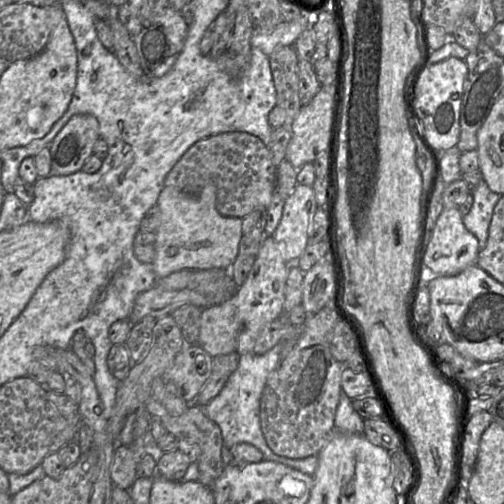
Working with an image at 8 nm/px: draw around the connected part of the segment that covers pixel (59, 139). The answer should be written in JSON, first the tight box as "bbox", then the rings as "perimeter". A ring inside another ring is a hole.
{"bbox":[50,114,100,175],"perimeter":[[[76,114],[50,144],[51,174],[70,175],[82,170],[100,138],[98,120],[91,114]]]}

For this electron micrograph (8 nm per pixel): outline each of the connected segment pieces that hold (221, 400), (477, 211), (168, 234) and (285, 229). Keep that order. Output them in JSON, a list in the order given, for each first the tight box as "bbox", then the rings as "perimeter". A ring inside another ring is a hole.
[{"bbox":[204,341,318,476],"perimeter":[[[281,341],[264,354],[254,352],[240,355],[237,368],[229,376],[219,394],[204,407],[209,419],[214,421],[221,429],[224,446],[222,448],[222,461],[224,465],[231,463],[229,448],[237,443],[250,443],[258,448],[264,459],[287,465],[302,473],[313,476],[318,466],[318,455],[311,455],[302,459],[292,459],[275,454],[268,446],[260,421],[260,400],[270,373],[275,370],[284,355],[288,353],[297,341]]]},{"bbox":[463,180,501,250],"perimeter":[[[483,180],[471,188],[470,194],[473,196],[473,204],[463,216],[463,224],[477,238],[479,249],[482,250],[487,242],[493,210],[501,195],[492,192]]]},{"bbox":[152,184,242,278],"perimeter":[[[206,184],[199,194],[190,194],[172,186],[164,186],[156,205],[160,209],[160,225],[155,242],[152,269],[158,278],[189,269],[229,269],[242,239],[242,219],[223,216],[216,208],[216,186]]]},{"bbox":[272,183,317,262],"perimeter":[[[298,183],[293,193],[286,198],[281,220],[272,236],[285,262],[302,256],[317,207],[313,188],[307,185]]]}]

